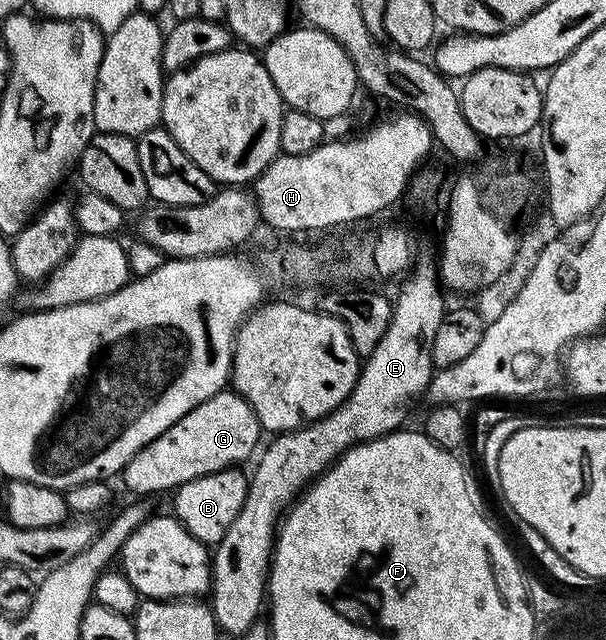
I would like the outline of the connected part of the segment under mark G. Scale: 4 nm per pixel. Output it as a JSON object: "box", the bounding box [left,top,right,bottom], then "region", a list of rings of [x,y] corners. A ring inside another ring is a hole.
{"box":[122,390,262,498],"region":[[[225,390],[206,398],[206,402],[194,406],[190,414],[182,414],[182,418],[178,418],[178,422],[174,422],[170,430],[158,434],[154,442],[142,446],[142,450],[138,450],[138,454],[134,454],[134,458],[130,458],[130,462],[124,467],[122,481],[124,480],[125,486],[136,495],[133,496],[136,498],[156,496],[159,492],[172,494],[186,482],[194,482],[194,478],[202,478],[206,474],[235,468],[243,465],[243,460],[251,461],[257,451],[256,443],[259,442],[260,436],[262,437],[260,423],[254,410],[246,402],[246,398],[242,398],[235,390]]]}

